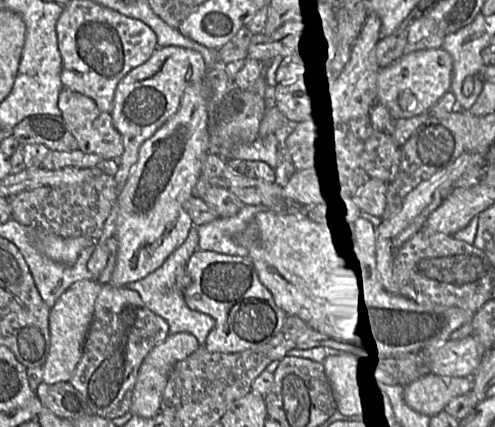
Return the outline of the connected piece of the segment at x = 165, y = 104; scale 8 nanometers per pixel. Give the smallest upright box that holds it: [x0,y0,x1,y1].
[112,46,208,190]

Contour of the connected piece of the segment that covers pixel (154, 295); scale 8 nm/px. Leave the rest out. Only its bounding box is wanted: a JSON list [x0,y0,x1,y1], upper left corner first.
[128,226,215,345]

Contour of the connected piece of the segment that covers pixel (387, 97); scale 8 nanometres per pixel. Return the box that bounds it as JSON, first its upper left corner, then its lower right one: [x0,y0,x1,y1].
[377,47,452,120]

